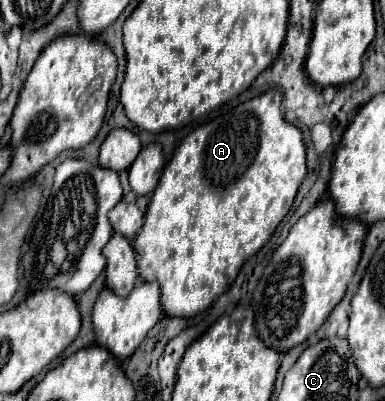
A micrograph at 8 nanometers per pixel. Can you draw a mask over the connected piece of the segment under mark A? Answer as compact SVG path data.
M269 90L253 100L247 100L243 104L239 104L237 108L233 108L231 112L219 116L219 118L213 118L209 120L207 124L195 128L175 150L173 158L169 160L169 164L165 166L165 172L161 174L161 180L153 192L153 198L149 202L149 208L147 208L147 214L145 214L145 224L143 228L139 230L137 238L133 240L133 250L135 250L135 256L137 256L137 270L139 270L139 276L145 280L145 282L157 282L159 288L161 288L161 308L167 316L181 316L181 318L191 318L199 312L203 312L219 294L223 294L231 282L237 278L239 274L239 268L243 266L243 262L247 258L251 258L253 254L257 254L265 242L271 238L271 234L275 232L277 224L285 218L285 214L289 212L291 204L293 204L293 198L297 194L297 188L301 186L301 182L305 180L307 176L307 146L303 142L303 134L301 130L287 122L285 116L283 116L283 94L279 90Z

